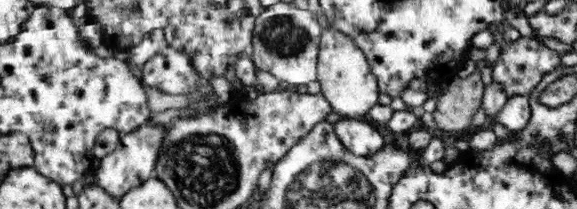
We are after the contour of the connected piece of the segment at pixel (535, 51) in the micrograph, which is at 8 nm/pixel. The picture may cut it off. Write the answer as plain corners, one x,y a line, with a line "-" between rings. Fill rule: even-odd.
520,36
516,41
511,41
501,48
500,56
493,65
492,82
504,85
504,90
506,90
504,94
508,100
515,96
528,98
544,76
554,67
558,67
560,58
558,52
548,48
538,39

